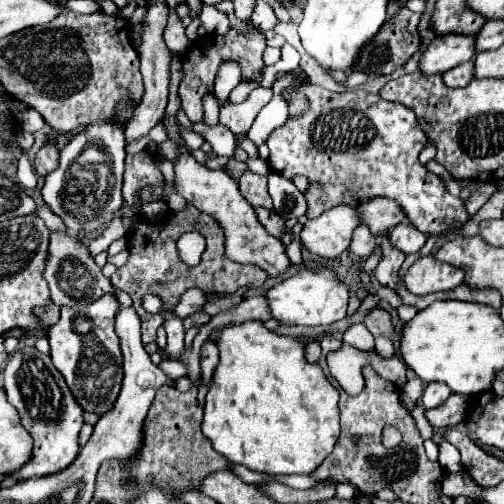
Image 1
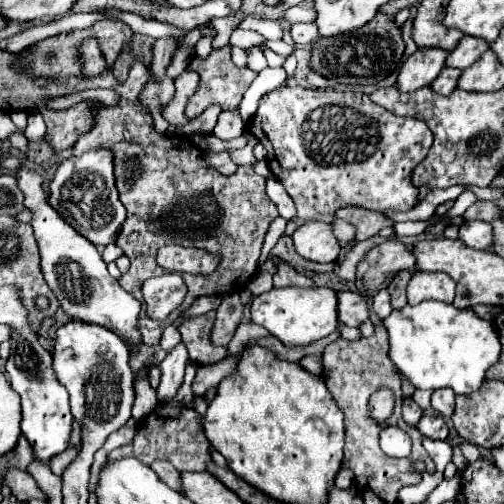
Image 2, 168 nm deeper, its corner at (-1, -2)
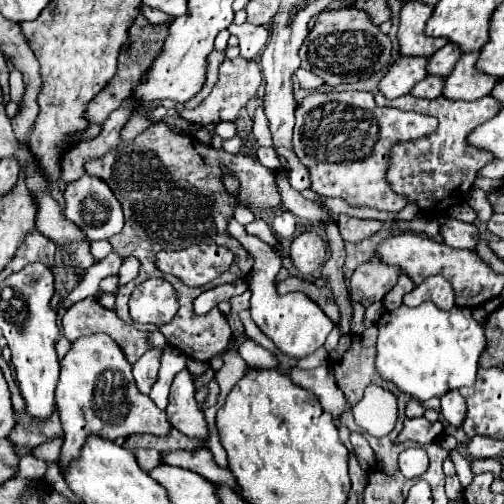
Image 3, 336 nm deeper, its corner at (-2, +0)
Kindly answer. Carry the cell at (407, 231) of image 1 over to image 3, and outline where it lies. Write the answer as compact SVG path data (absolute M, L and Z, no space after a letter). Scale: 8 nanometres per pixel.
M366 261L350 277L350 299L362 307L370 307L396 285L398 275L398 267L384 265L382 261Z

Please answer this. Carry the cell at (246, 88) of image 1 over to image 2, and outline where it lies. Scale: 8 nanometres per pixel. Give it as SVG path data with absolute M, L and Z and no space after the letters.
M235 109L235 111L223 111L219 115L219 121L213 129L213 135L223 141L231 141L231 139L243 135L243 131L245 131L245 123L241 119L239 109Z

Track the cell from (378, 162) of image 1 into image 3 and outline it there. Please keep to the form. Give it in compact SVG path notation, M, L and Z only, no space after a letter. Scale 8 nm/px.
M330 91L330 93L312 93L302 101L300 107L296 107L296 127L294 127L292 143L300 161L308 165L314 193L322 197L340 197L352 207L370 207L376 211L398 213L406 205L406 199L390 191L390 185L386 181L388 155L384 155L384 151L390 151L390 147L398 141L410 141L410 139L430 135L436 131L436 127L438 127L438 121L434 117L408 113L394 107L378 107L374 103L372 93Z

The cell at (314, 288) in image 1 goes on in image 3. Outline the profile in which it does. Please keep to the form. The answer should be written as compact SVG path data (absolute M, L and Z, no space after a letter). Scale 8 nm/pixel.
M236 235L236 239L254 257L252 273L248 273L248 277L246 277L250 291L252 291L250 313L252 313L254 323L288 357L302 359L302 357L314 353L318 347L324 345L328 333L334 329L334 323L304 293L294 292L290 295L278 295L276 293L275 276L282 267L282 259L274 247L270 247L268 243L264 243L256 235Z

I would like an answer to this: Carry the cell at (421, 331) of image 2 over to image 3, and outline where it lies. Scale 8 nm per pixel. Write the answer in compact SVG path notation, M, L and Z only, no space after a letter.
M426 301L418 307L402 305L384 317L376 323L376 369L384 381L394 383L400 391L418 401L442 397L450 389L476 381L478 359L486 349L486 337L482 325L470 315L470 309L454 307L448 313Z

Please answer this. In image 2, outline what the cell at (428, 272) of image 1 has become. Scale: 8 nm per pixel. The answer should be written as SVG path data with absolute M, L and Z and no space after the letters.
M415 271L407 285L409 305L417 305L427 299L451 303L455 297L455 281L447 273L425 273Z

